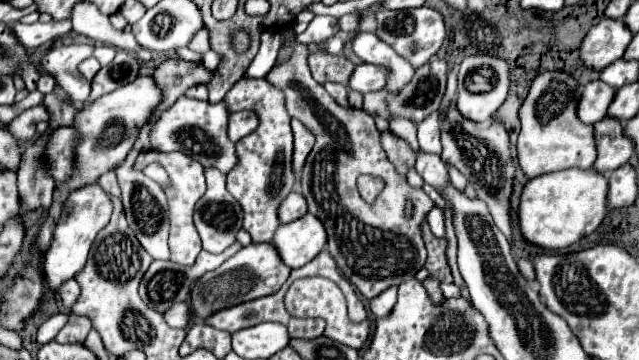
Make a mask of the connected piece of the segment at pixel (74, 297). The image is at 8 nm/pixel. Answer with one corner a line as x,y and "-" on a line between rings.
70,279
70,281
66,281
66,283
60,287
58,293
60,293
60,297
62,297
64,307
66,307
68,311
72,311
72,305
78,301
78,295
80,295
78,283
76,283
74,279

